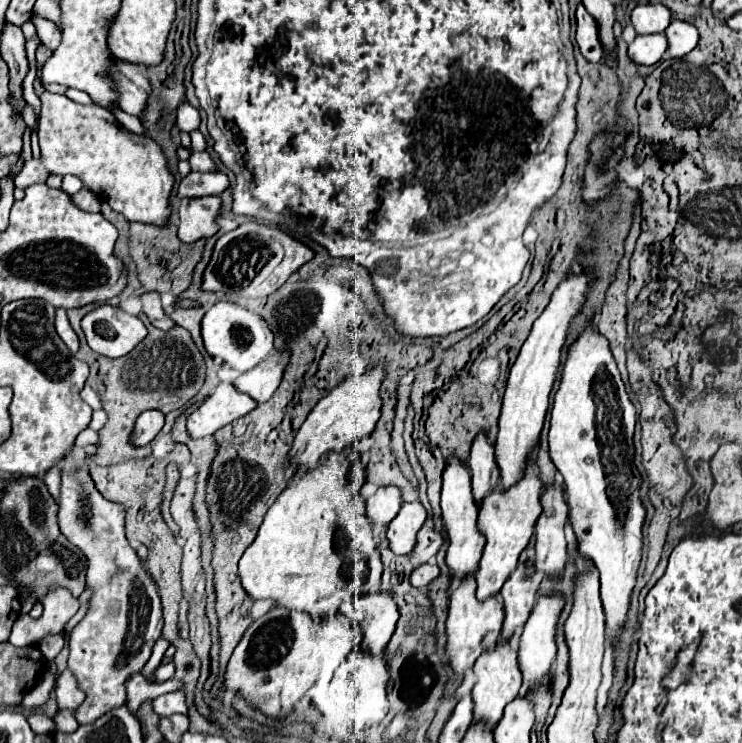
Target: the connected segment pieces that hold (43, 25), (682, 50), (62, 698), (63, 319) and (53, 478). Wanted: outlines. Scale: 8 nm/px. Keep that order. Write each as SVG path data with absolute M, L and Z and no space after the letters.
M33 15L31 21L33 21L33 25L35 25L35 29L37 29L37 35L39 35L39 39L43 41L43 45L45 45L47 49L53 49L53 47L57 49L59 39L61 39L61 35L57 33L60 22L53 23L47 19L43 19L43 17L37 17L37 15Z
M673 19L665 33L667 33L667 39L669 39L669 55L671 57L683 57L699 41L697 27L687 23L687 21L679 21L679 19Z
M65 669L59 675L57 685L55 685L55 693L57 693L59 709L75 711L79 707L79 703L83 703L83 699L85 699L85 693L81 693L81 689L77 685L77 679L73 677L73 673L69 669Z
M57 309L57 319L55 319L55 327L57 327L57 333L59 337L65 341L65 345L69 347L71 353L77 353L79 351L79 337L77 333L73 331L67 315L65 315L65 309Z
M53 467L45 477L43 477L49 493L53 495L55 503L59 503L59 487L61 487L61 469L59 467Z

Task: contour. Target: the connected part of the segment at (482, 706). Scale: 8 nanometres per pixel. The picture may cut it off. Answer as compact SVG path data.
M499 641L493 651L481 653L481 659L475 661L477 683L473 687L473 701L475 701L475 721L483 719L489 727L495 727L503 717L503 709L509 701L519 695L521 687L521 671L517 663L517 651L511 647L509 641Z

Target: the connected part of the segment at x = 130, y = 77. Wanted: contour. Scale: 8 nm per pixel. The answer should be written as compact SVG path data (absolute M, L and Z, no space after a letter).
M115 59L111 67L111 77L117 85L117 91L121 93L121 109L141 119L151 93L149 79L135 65L123 63L119 59Z

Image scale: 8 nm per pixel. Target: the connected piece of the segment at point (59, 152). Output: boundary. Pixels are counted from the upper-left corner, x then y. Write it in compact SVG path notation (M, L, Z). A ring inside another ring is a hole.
M45 91L41 95L41 117L39 117L39 147L41 147L41 159L27 161L23 171L15 179L15 187L25 189L33 183L45 183L49 175L75 175L83 181L83 185L99 195L103 201L111 205L113 211L121 213L127 221L139 221L147 225L165 227L169 225L171 207L169 197L175 185L175 177L167 167L167 157L161 153L161 147L147 137L135 135L121 127L113 113L107 109L101 109L99 105L79 105L65 95L55 95Z

